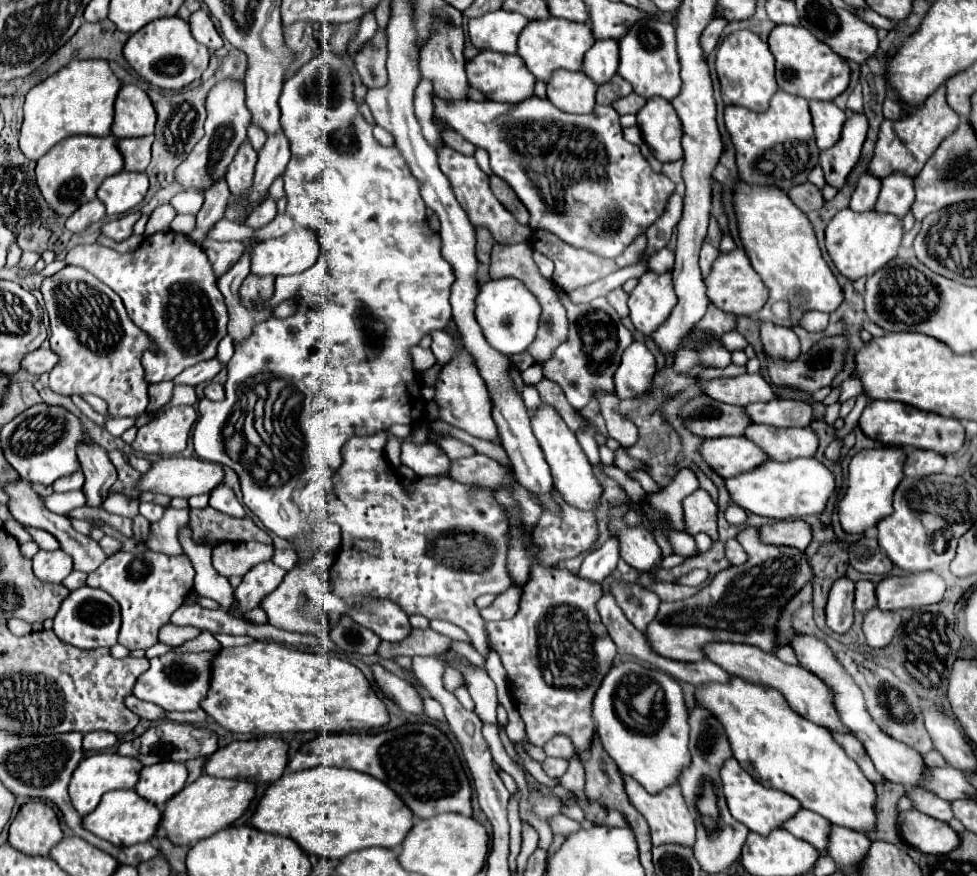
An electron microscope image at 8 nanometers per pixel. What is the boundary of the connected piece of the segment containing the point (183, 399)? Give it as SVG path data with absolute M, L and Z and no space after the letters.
M175 384L175 390L173 390L173 398L167 406L159 408L157 412L163 412L163 410L169 410L177 404L195 404L197 402L197 392L195 392L195 386L185 386L185 384Z

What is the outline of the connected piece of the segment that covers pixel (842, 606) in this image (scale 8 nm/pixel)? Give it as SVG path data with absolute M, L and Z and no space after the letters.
M841 576L829 592L827 626L837 634L847 632L853 624L853 588L855 588L853 580Z

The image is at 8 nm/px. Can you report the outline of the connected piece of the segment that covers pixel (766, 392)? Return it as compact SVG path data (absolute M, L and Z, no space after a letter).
M745 372L735 378L717 378L711 382L699 380L699 386L713 400L719 400L725 404L735 404L735 406L749 406L753 402L775 400L773 386L761 374Z

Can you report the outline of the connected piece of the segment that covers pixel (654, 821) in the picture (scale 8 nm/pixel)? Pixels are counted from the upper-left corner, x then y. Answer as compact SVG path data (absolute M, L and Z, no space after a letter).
M623 776L625 780L625 790L627 790L627 796L631 800L631 804L643 814L643 818L647 820L649 828L651 828L651 838L653 838L653 846L659 846L659 844L671 844L671 842L677 842L679 846L687 846L687 848L693 848L695 844L695 820L693 816L689 814L687 810L687 804L685 804L685 798L679 790L679 786L669 786L667 790L659 792L659 794L649 794L645 792L645 788L635 782L633 778L627 778Z

